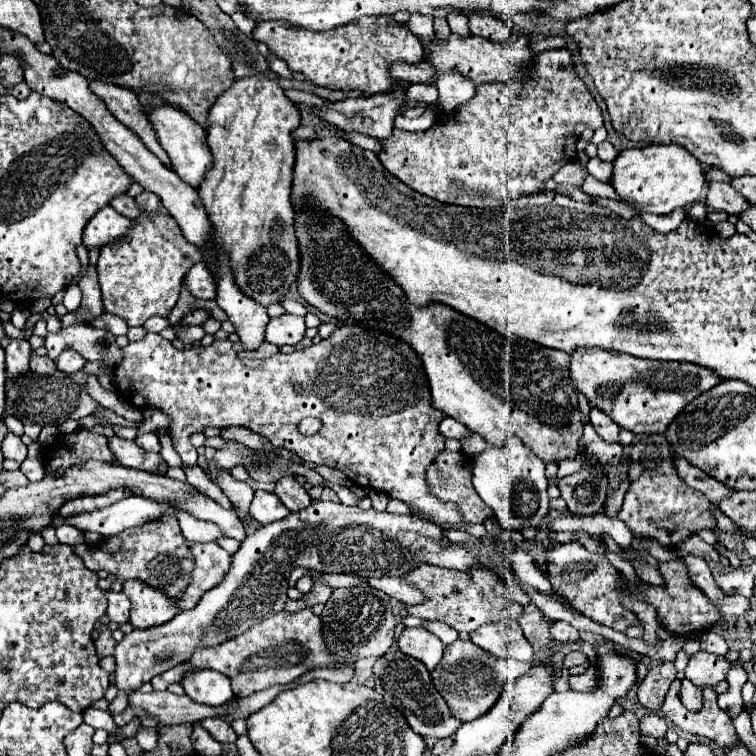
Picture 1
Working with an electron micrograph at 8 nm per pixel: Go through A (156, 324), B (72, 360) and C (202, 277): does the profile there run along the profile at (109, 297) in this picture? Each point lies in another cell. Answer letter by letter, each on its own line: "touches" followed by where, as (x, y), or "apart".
A: touches (153, 316)
B: apart
C: touches (188, 269)

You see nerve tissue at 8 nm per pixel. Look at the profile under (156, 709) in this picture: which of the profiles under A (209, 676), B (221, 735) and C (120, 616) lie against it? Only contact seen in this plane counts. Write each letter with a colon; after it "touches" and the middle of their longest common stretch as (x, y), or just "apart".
A: touches (204, 703)
B: touches (211, 717)
C: apart

